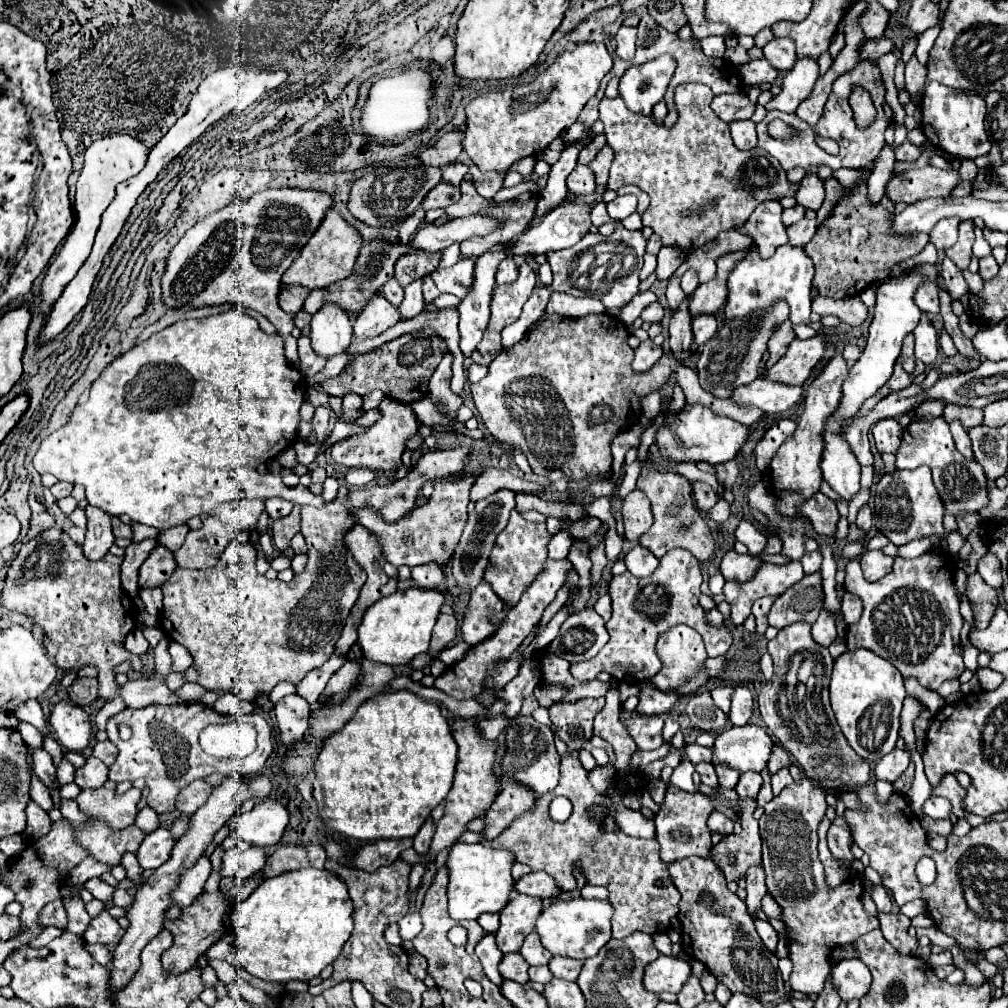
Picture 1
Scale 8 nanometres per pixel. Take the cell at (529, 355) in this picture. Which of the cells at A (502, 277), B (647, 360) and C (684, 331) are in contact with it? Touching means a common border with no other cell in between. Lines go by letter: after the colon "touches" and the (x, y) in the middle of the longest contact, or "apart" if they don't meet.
A: apart
B: touches (642, 372)
C: touches (680, 360)

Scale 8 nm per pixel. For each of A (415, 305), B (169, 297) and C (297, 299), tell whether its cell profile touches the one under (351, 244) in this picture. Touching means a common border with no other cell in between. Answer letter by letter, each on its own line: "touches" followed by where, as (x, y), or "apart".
A: apart
B: touches (304, 244)
C: touches (298, 284)

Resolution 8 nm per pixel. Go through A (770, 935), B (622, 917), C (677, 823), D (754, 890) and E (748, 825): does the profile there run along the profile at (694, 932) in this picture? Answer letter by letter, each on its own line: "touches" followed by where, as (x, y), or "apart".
A: touches (760, 938)
B: touches (676, 888)
C: touches (686, 857)
D: touches (748, 909)
E: touches (718, 868)

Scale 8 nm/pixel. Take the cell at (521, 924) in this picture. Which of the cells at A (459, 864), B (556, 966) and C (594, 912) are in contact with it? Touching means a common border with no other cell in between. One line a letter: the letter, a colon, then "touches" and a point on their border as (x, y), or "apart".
A: touches (508, 903)
B: apart
C: touches (537, 918)

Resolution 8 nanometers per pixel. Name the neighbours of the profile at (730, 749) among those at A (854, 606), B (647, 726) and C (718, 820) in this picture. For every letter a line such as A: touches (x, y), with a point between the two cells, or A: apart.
A: apart
B: apart
C: apart

